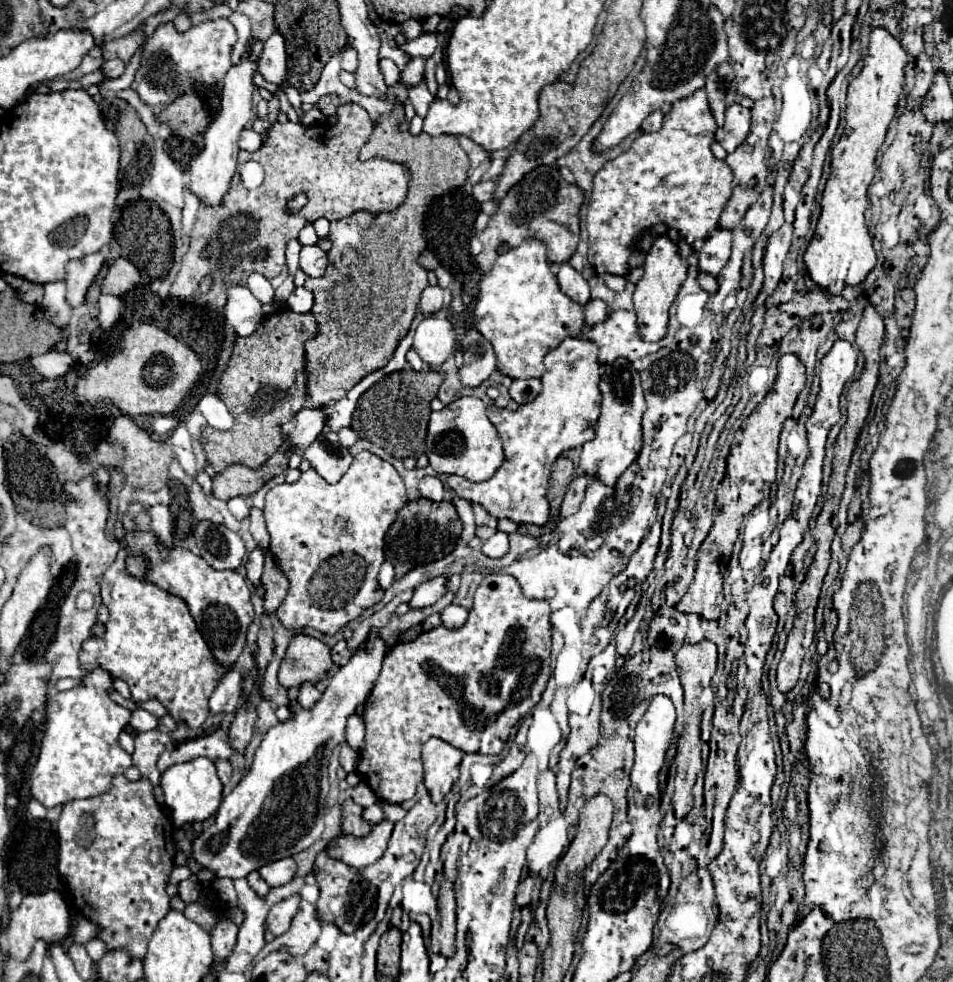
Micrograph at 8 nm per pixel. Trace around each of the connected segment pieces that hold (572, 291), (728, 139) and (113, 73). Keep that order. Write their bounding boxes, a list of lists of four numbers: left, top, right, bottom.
[[557,262,589,304],[721,104,751,152],[101,58,125,78]]

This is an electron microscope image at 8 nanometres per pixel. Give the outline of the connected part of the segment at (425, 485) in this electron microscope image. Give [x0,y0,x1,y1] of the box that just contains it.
[419,476,445,502]

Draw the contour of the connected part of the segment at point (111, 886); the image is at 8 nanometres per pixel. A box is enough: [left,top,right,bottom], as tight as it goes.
[57,776,177,960]

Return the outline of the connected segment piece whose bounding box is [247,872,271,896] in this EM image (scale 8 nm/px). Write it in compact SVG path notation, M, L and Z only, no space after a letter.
M253 872L253 874L249 874L249 878L247 878L247 882L249 882L249 886L257 892L257 896L267 896L269 894L269 886L267 886L267 882L259 876L259 872Z

